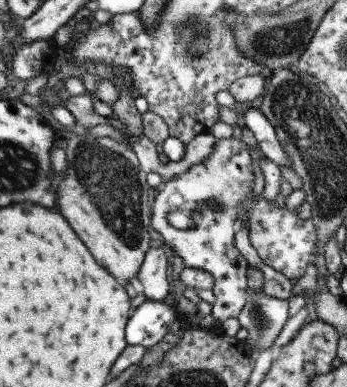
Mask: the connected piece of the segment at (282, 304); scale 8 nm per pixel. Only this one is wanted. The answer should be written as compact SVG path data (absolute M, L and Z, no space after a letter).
M247 267L246 285L254 289L256 294L252 299L246 297L244 308L236 315L240 327L247 330L244 344L255 356L267 347L274 347L276 336L284 323L288 323L288 303L286 299L274 299L262 292L263 274L257 267Z

